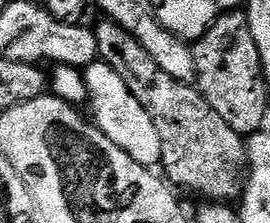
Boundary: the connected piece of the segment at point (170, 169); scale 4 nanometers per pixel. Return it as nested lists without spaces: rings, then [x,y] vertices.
[[[101,19],[99,23],[93,29],[97,55],[103,63],[122,74],[122,82],[126,82],[130,94],[134,94],[134,98],[142,102],[146,114],[150,114],[150,122],[154,122],[158,138],[162,138],[163,175],[177,189],[197,192],[205,196],[205,201],[239,201],[248,185],[245,137],[230,130],[230,125],[214,111],[210,102],[206,102],[199,88],[178,82],[178,78],[170,78],[170,74],[154,62],[154,58],[146,53],[145,47],[129,31],[112,20]]]

